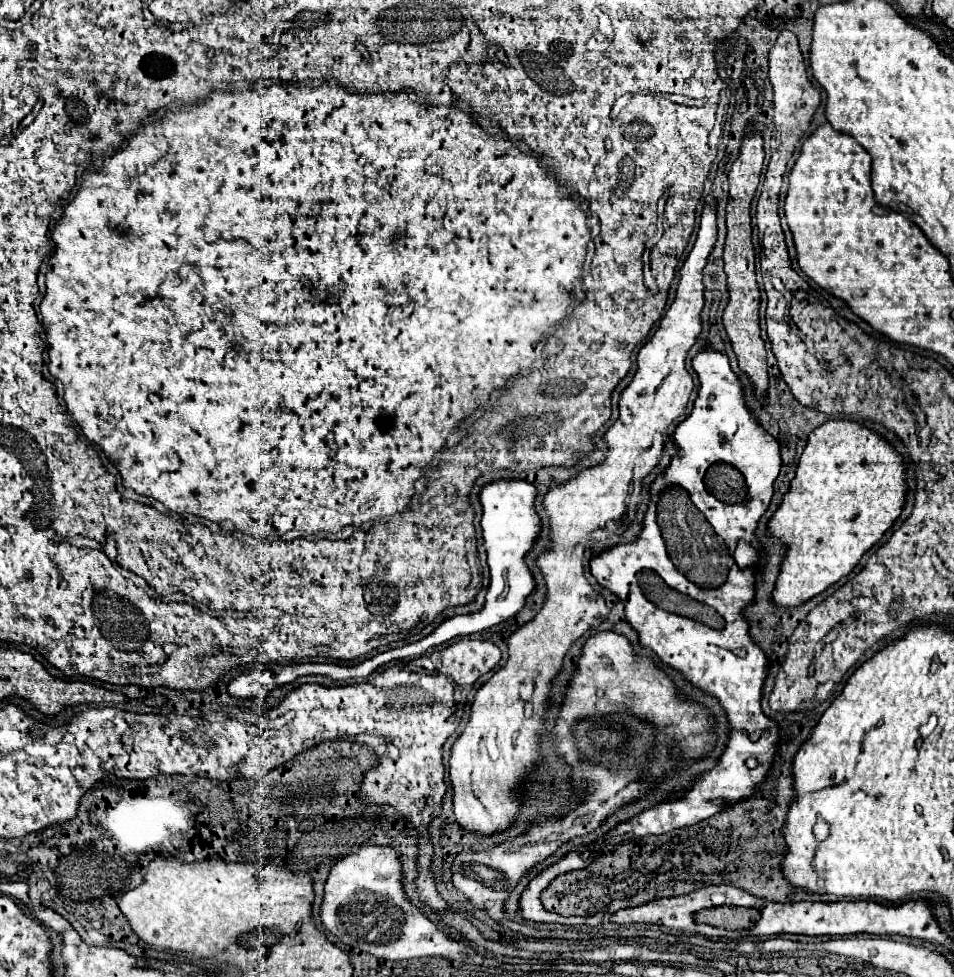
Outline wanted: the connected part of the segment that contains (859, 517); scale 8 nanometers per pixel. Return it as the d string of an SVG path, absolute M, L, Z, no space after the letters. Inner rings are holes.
M831 419L813 429L799 459L791 489L783 495L779 509L773 513L767 525L767 537L781 539L781 543L787 547L787 553L781 559L781 571L773 587L773 605L779 609L803 605L841 577L849 575L859 559L899 517L905 503L905 491L907 485L901 455L897 455L891 445L871 429L847 419Z

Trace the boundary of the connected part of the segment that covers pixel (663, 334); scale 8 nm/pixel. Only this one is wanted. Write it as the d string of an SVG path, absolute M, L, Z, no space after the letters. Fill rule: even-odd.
M711 201L705 205L705 209L701 213L701 227L699 227L697 241L679 271L681 279L677 285L675 301L667 309L667 313L663 315L655 335L639 349L637 371L635 371L631 383L623 389L623 393L619 397L619 419L603 435L603 441L607 445L605 459L599 465L581 469L573 479L553 485L543 499L543 507L549 515L549 529L551 529L549 543L551 545L545 553L541 553L535 559L535 565L541 571L545 585L547 585L545 603L543 603L541 611L529 623L523 623L521 627L517 627L517 631L513 631L513 635L507 639L507 651L509 651L507 663L489 681L485 681L479 687L479 691L475 693L475 701L471 705L469 721L467 721L463 733L457 737L457 741L451 747L449 779L453 785L453 813L455 813L455 821L469 831L489 835L495 831L503 831L513 823L515 813L519 809L519 801L513 793L513 787L539 759L539 743L543 737L541 719L543 719L543 709L547 703L549 683L555 677L555 673L559 671L569 645L573 641L577 641L587 629L599 625L609 613L609 609L605 607L605 601L595 593L591 583L585 579L581 557L583 557L585 547L589 547L593 539L609 537L611 525L621 521L621 517L627 515L627 511L635 511L639 497L641 497L639 483L659 463L661 453L663 453L663 439L665 439L667 427L677 417L681 417L685 413L685 407L687 407L687 401L689 401L689 395L693 389L693 379L691 379L689 371L685 369L685 355L691 349L691 345L695 343L695 337L701 333L701 317L699 317L701 309L703 309L701 271L707 263L711 247L715 245L715 239L717 239L715 203Z

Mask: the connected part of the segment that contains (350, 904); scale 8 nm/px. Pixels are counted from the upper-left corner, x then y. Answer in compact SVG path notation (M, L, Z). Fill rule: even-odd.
M361 847L331 867L321 903L321 923L341 943L385 961L407 961L427 955L465 959L471 955L465 943L449 939L403 895L401 855L389 847Z

